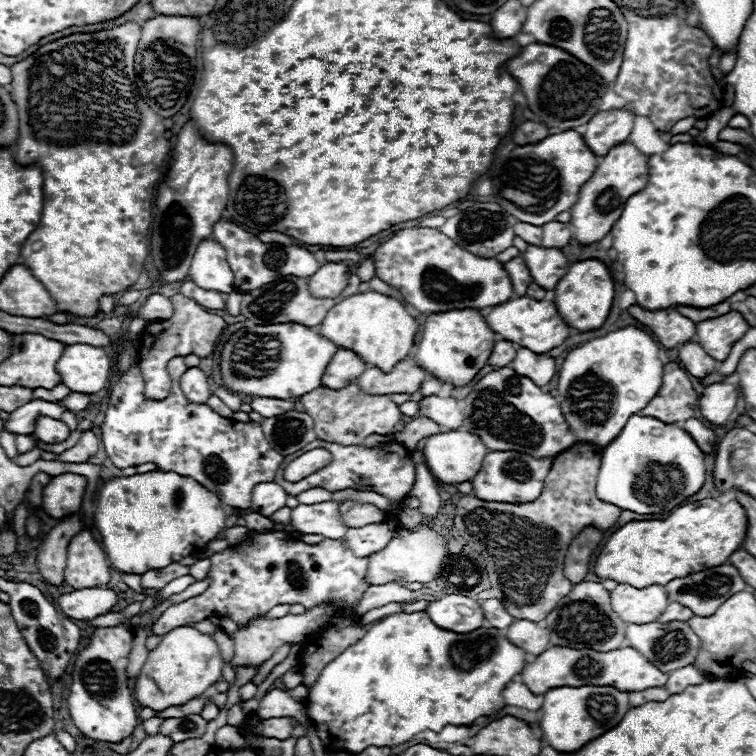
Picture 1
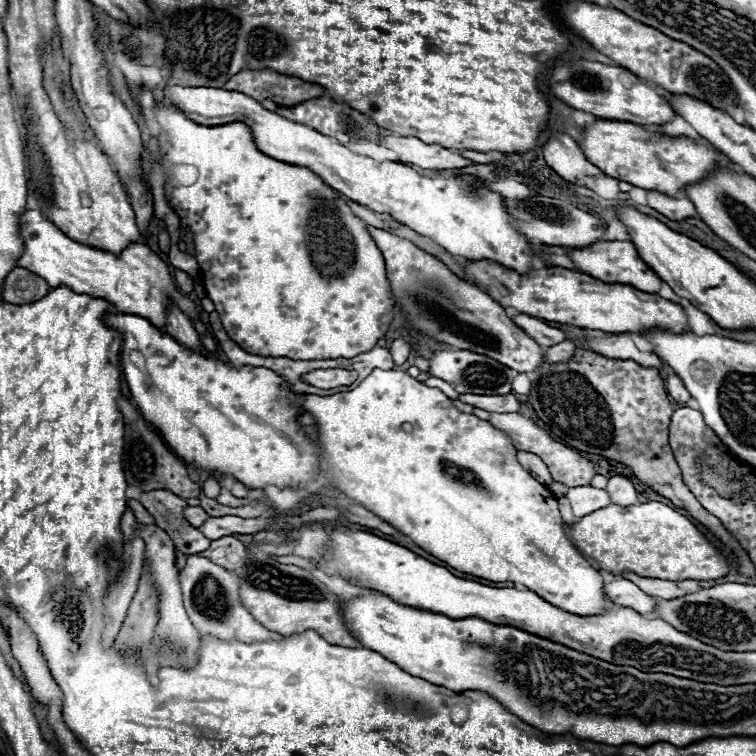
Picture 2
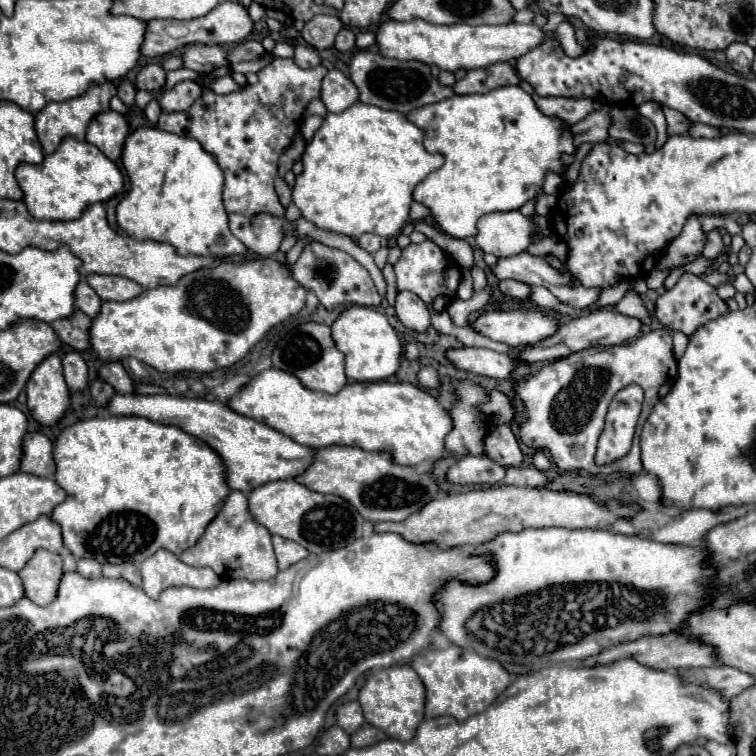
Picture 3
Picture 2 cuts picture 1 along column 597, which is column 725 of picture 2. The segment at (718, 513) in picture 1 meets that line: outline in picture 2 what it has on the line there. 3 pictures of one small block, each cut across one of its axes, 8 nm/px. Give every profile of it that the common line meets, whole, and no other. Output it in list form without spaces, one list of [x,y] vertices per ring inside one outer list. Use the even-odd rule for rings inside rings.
[[[644,502],[626,508],[610,504],[606,508],[582,516],[576,524],[570,524],[568,534],[574,546],[586,558],[592,558],[600,570],[610,572],[614,576],[634,572],[638,576],[660,580],[716,580],[730,572],[730,562],[726,562],[726,556],[722,556],[686,516],[678,514],[674,508],[662,502]]]

